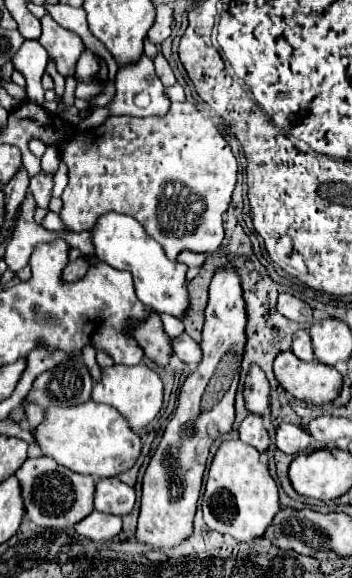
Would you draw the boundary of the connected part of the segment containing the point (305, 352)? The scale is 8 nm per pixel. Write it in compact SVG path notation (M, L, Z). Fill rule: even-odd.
M306 331L294 333L294 339L292 339L292 353L294 353L298 359L302 359L302 361L312 361L312 359L314 359L310 335L308 335Z

